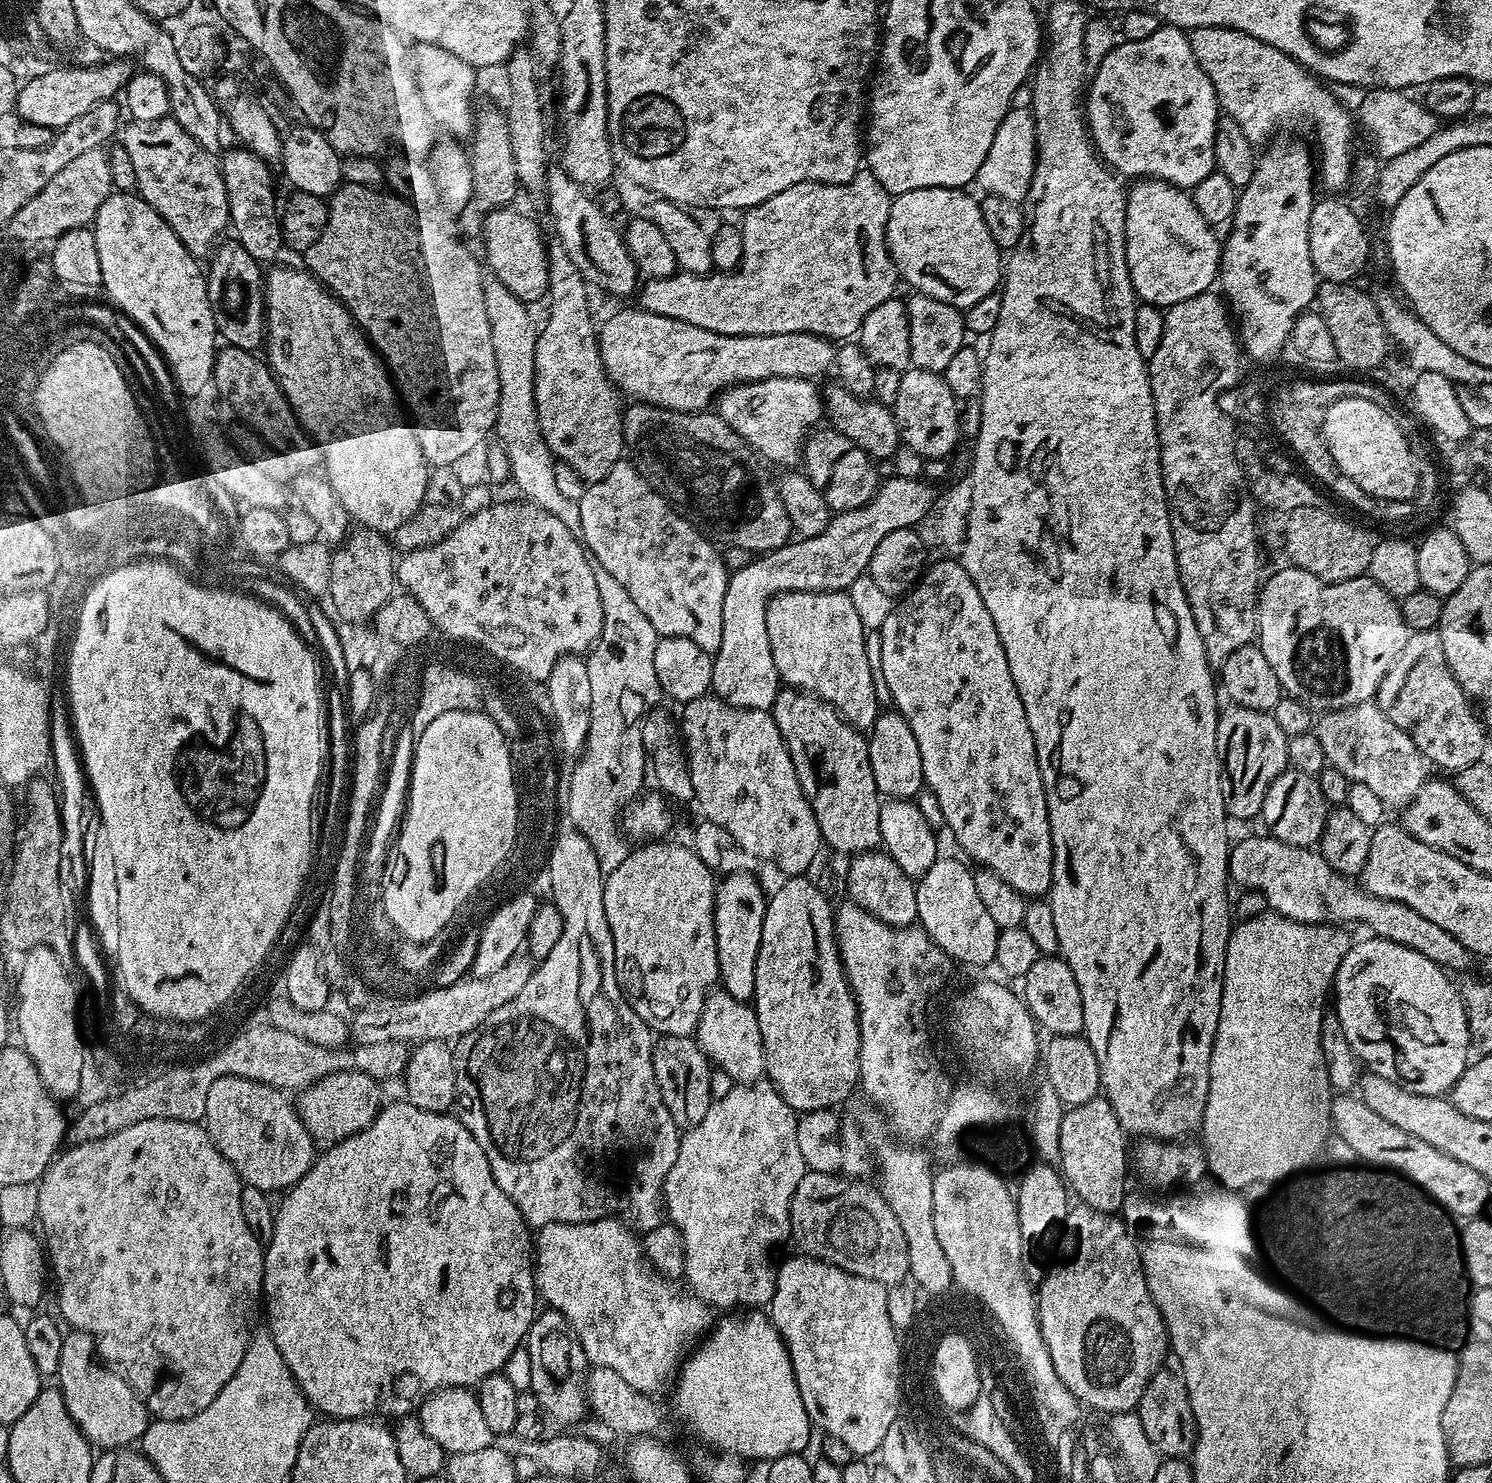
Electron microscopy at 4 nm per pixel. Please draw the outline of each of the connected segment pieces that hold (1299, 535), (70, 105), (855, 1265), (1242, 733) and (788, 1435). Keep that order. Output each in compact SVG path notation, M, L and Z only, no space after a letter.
M1305 506L1287 513L1284 524L1284 552L1295 567L1314 574L1327 584L1337 584L1365 575L1374 543L1364 528L1328 512L1327 507Z
M108 58L88 67L73 67L52 68L49 72L36 72L31 78L25 79L19 85L15 115L20 115L19 119L23 123L57 130L86 113L98 102L119 97L124 85L134 74L133 65L124 58Z
M805 1171L790 1202L790 1222L795 1239L800 1239L799 1251L885 1286L901 1283L908 1276L910 1266L906 1234L902 1234L902 1226L898 1226L898 1218L894 1210L890 1210L884 1195L873 1185L871 1188L870 1185L863 1184L864 1182L863 1179L849 1178L834 1172Z
M1229 703L1220 714L1218 742L1222 745L1222 794L1224 810L1233 821L1252 820L1260 816L1266 790L1278 778L1288 762L1288 736L1274 722L1271 712L1250 710L1246 706Z
M736 1310L721 1315L724 1317L721 1320L719 1317L711 1331L699 1341L700 1348L699 1344L693 1347L687 1359L679 1365L675 1377L676 1389L672 1392L672 1404L681 1422L688 1424L690 1431L697 1432L705 1440L701 1440L705 1445L721 1452L731 1452L733 1456L748 1462L771 1462L791 1452L803 1453L808 1439L814 1433L814 1425L806 1414L806 1406L802 1406L790 1354L780 1337L780 1331L765 1313L763 1316L760 1312L763 1311Z

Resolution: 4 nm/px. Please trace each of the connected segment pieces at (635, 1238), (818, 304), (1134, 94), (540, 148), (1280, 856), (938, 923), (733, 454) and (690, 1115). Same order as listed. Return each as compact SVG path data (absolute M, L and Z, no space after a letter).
M620 1218L587 1220L585 1224L547 1224L539 1229L534 1236L534 1275L539 1299L570 1322L589 1365L614 1370L634 1390L649 1394L656 1394L664 1379L673 1375L682 1357L714 1320L709 1305L691 1291L675 1288L671 1279L652 1267L644 1255L641 1237Z
M867 170L857 172L856 176L850 178L850 182L845 184L798 182L798 186L790 186L790 190L782 190L782 194L774 194L774 198L766 198L766 202L749 208L743 213L744 221L740 220L738 224L742 236L742 256L739 267L735 271L713 270L706 276L696 276L692 272L678 270L672 276L645 279L638 292L639 307L646 312L662 314L666 318L681 320L690 326L702 326L702 330L710 330L727 336L765 336L766 334L809 332L825 336L833 342L847 341L859 333L866 314L870 314L874 306L882 306L882 302L891 300L897 295L898 273L896 264L892 261L892 255L888 253L888 235L886 234L892 201L893 197L884 189L882 182L878 182L878 178L874 178L874 174Z
M1161 26L1157 32L1150 34L1150 38L1118 42L1110 50L1110 54L1106 54L1106 58L1102 58L1102 62L1095 65L1093 72L1096 73L1093 76L1091 73L1090 83L1086 88L1086 123L1095 149L1109 169L1115 170L1121 177L1165 180L1166 183L1185 190L1190 190L1195 184L1202 182L1202 178L1206 178L1206 174L1217 171L1214 158L1214 136L1218 117L1216 91L1210 78L1206 78L1202 66L1198 66L1198 62L1194 58L1194 50L1190 50L1188 32L1185 29Z
M521 46L503 65L504 80L508 83L508 97L502 101L504 117L510 130L510 150L514 152L514 170L520 187L526 193L544 192L544 179L548 176L548 148L544 145L544 100L540 97L540 84L536 81L537 61L527 47Z
M1261 834L1261 836L1248 836L1245 840L1240 840L1231 845L1228 853L1228 874L1233 881L1236 880L1241 885L1241 889L1252 889L1261 891L1266 896L1268 908L1275 912L1277 916L1285 916L1291 920L1297 920L1303 924L1335 924L1337 926L1352 926L1352 923L1365 924L1369 928L1369 933L1377 937L1398 942L1404 946L1410 946L1418 950L1420 954L1426 954L1430 962L1440 965L1445 970L1452 968L1468 968L1471 960L1474 960L1473 953L1469 952L1458 938L1446 934L1438 922L1430 922L1430 918L1422 918L1418 910L1412 910L1402 902L1396 902L1390 898L1380 898L1370 894L1366 889L1361 888L1355 879L1343 876L1341 872L1336 872L1320 856L1319 851L1312 848L1299 848L1290 846L1286 842L1276 840L1273 836Z
M938 858L934 866L930 866L930 870L926 870L926 874L919 877L916 886L916 919L919 927L923 928L928 937L957 965L991 965L996 958L998 929L994 918L990 918L990 914L978 899L978 889L974 887L972 877L973 869L963 859L960 860Z
M639 402L629 405L622 412L627 455L673 508L687 516L693 524L707 530L717 541L725 540L732 548L763 554L789 543L794 529L780 497L777 481L764 473L761 457L715 411L679 412Z
M660 1036L652 1045L652 1057L658 1090L662 1090L662 1102L666 1102L670 1118L674 1118L681 1130L698 1126L698 1122L706 1118L706 1110L710 1110L713 1101L710 1094L713 1065L708 1056L692 1036Z

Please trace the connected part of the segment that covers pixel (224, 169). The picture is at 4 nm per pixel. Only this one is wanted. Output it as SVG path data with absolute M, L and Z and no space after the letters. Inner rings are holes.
M235 146L224 156L219 165L223 181L226 183L229 223L233 237L243 249L261 264L271 263L282 250L278 220L278 202L274 200L271 167L247 148Z

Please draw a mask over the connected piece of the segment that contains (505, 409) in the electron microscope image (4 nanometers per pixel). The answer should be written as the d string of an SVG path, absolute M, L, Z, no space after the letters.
M495 278L485 279L486 314L490 318L490 338L494 338L494 362L498 362L498 414L494 436L508 459L508 475L521 497L550 510L554 518L566 525L574 538L583 541L580 501L566 498L558 491L554 466L558 463L540 433L534 406L534 350L538 324L528 313L529 305L521 301Z

